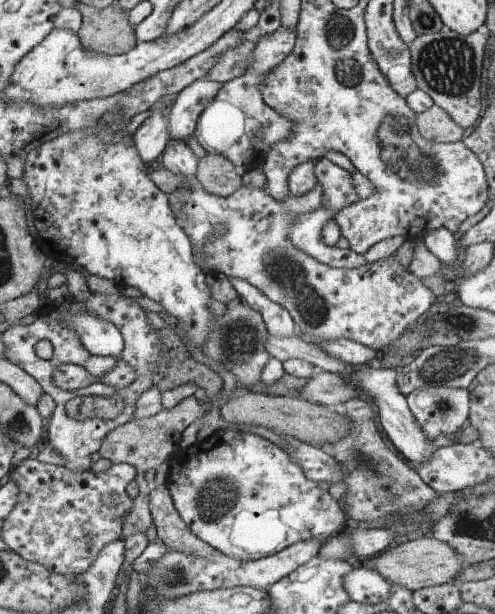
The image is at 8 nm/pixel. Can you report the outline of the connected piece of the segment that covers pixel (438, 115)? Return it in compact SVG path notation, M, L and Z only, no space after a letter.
M435 104L417 115L416 126L423 139L446 144L462 140L465 131L444 109Z

